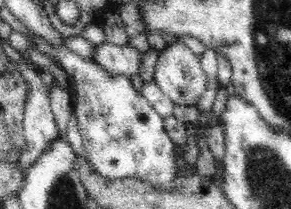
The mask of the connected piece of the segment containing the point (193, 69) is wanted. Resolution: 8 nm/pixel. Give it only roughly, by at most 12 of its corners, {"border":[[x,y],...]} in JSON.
{"border":[[179,40],[159,51],[154,81],[177,106],[207,88],[200,57]]}

